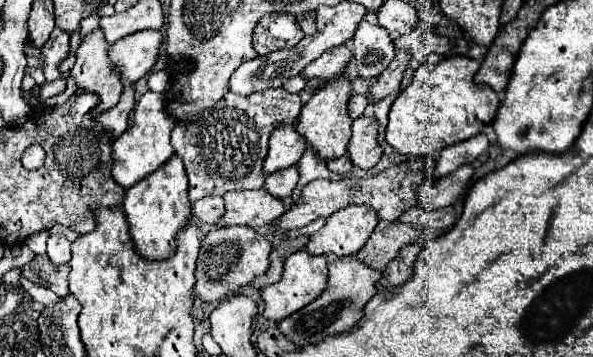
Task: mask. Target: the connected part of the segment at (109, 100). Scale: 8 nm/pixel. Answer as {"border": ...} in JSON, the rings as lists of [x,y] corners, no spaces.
{"border":[[[98,28],[88,32],[76,50],[76,64],[70,70],[80,90],[100,96],[100,104],[94,108],[94,116],[116,106],[124,88],[116,66],[112,66],[108,50],[110,44],[106,42],[104,32]]]}

